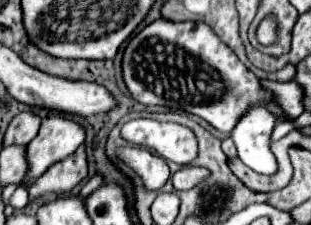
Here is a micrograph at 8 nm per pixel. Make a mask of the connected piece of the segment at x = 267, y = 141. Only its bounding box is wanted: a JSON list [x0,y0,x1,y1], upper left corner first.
[230,106,278,176]

